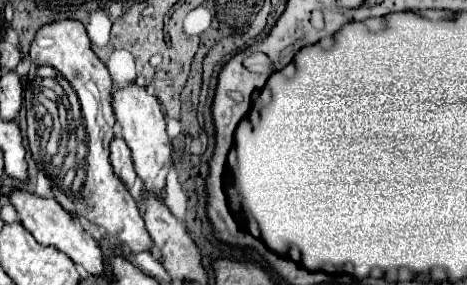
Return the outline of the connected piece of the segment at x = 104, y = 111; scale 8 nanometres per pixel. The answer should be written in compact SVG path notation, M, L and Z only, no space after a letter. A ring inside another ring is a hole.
M57 19L51 23L45 23L31 43L29 57L33 61L33 69L37 65L53 65L75 89L79 103L81 103L81 117L85 121L87 131L87 157L85 157L85 181L79 191L79 195L63 193L61 203L69 211L77 211L93 225L103 227L109 235L113 235L119 243L129 245L131 253L149 251L151 249L151 237L143 225L141 213L133 197L129 195L125 183L115 175L113 165L109 161L109 141L113 137L113 109L111 109L111 91L113 83L109 77L109 71L105 63L93 53L89 35L85 31L85 25L77 19Z

